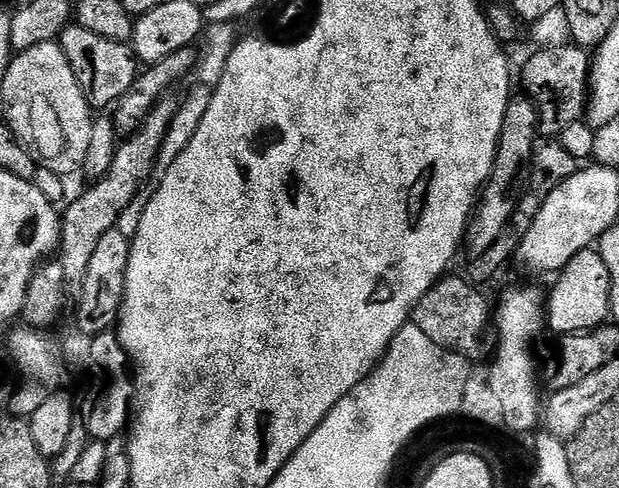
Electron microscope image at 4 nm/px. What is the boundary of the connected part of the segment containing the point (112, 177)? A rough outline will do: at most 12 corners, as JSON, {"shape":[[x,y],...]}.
{"shape":[[161,99],[60,219],[64,280],[86,279],[157,164],[177,102]]}

